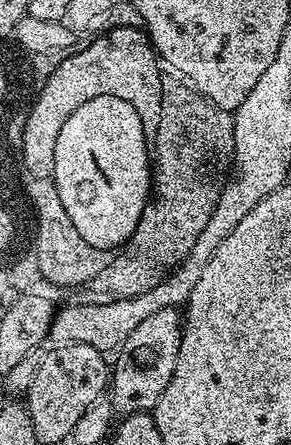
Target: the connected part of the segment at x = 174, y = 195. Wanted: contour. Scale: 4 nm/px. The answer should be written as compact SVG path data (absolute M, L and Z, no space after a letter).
M182 86L176 92L162 93L159 127L151 140L151 193L140 214L140 222L131 238L120 249L113 261L95 278L78 287L77 300L81 304L111 304L133 299L155 288L175 270L192 250L227 181L234 154L234 120L230 111L211 105L196 89Z

